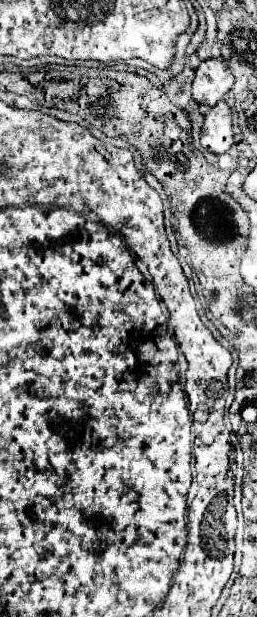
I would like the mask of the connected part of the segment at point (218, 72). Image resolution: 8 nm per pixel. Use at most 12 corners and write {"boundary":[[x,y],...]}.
{"boundary":[[223,59],[195,71],[193,99],[213,107],[235,77]]}

